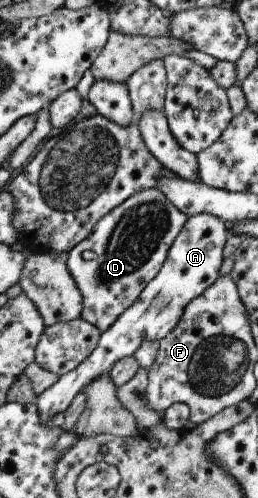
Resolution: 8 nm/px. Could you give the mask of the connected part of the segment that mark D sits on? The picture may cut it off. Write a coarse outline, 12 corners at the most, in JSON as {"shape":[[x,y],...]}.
{"shape":[[129,195],[64,256],[79,318],[106,331],[188,217]]}

